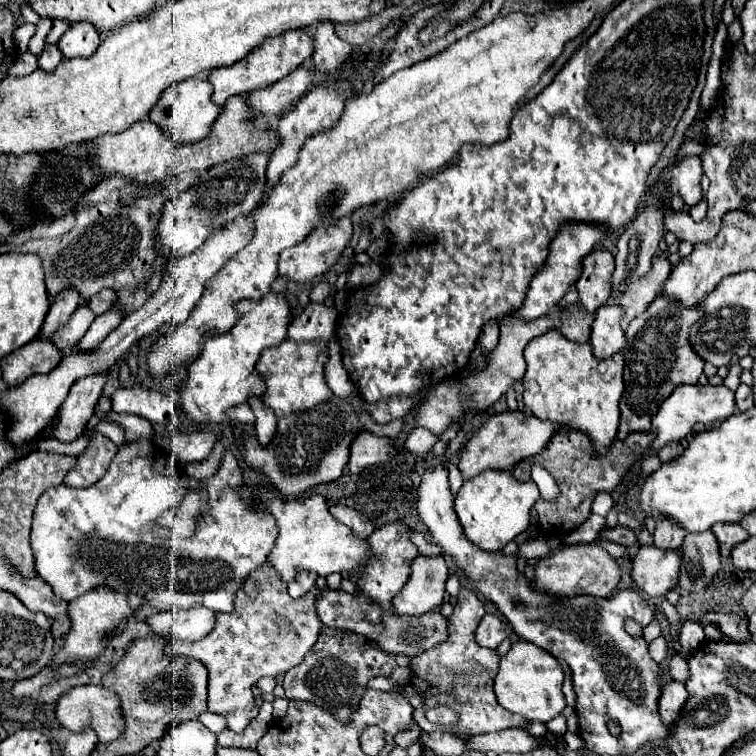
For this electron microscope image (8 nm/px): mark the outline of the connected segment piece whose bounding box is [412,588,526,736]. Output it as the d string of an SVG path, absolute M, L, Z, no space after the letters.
M462 588L458 594L458 602L454 606L454 614L448 618L448 640L412 658L412 684L424 700L422 712L440 704L450 706L458 714L454 732L462 736L498 732L526 724L522 716L516 716L500 708L494 696L492 684L494 676L498 674L500 658L496 650L480 648L474 640L474 630L478 628L478 622L482 620L484 614L486 614L484 602L478 598L478 594L470 588Z

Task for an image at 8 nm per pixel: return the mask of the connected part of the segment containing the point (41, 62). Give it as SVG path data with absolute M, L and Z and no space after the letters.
M48 44L46 50L42 52L42 56L38 58L38 66L44 68L44 70L48 70L48 72L54 72L56 66L60 64L60 60L62 60L60 48L56 44Z

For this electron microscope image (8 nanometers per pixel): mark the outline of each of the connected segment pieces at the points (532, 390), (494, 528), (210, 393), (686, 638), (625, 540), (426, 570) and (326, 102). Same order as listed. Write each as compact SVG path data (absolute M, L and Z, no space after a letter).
M550 330L544 336L530 340L528 348L524 350L528 364L522 380L524 404L540 420L558 422L572 430L584 432L592 440L594 454L604 456L618 432L618 404L620 396L624 394L624 356L614 354L608 360L596 360L588 348L588 344L566 340L558 330Z
M486 470L470 480L464 480L454 500L456 516L464 528L464 536L486 552L502 550L510 540L524 532L530 524L530 510L540 498L534 482L518 482L510 472Z
M268 292L258 302L238 302L240 320L232 330L214 334L202 344L200 356L188 368L188 380L180 388L180 410L186 420L196 424L224 424L230 422L228 412L236 406L250 404L250 398L264 394L264 382L256 376L256 362L264 348L274 348L286 340L290 322L290 306L286 298Z
M686 622L686 624L682 626L682 632L680 632L682 656L688 658L688 654L690 654L692 650L696 650L704 640L706 640L706 636L704 636L702 624L698 624L698 622Z
M616 526L616 528L612 528L612 530L602 530L600 536L608 538L608 540L612 540L612 542L624 544L624 546L634 546L634 544L638 544L638 532L626 528L626 526Z
M438 554L436 562L432 562L428 556L418 556L408 582L392 600L396 614L420 616L438 608L444 598L446 580L448 566L444 554Z
M324 82L316 88L312 88L308 94L304 94L296 106L284 114L278 122L278 132L282 136L282 144L276 152L272 152L270 160L268 160L268 168L266 168L266 176L268 176L268 184L270 182L276 182L280 178L280 174L284 170L288 170L294 162L296 162L296 154L298 154L298 148L304 144L304 140L316 132L322 132L322 130L328 130L342 114L344 110L344 102L348 98L348 92L350 92L350 84L348 82Z

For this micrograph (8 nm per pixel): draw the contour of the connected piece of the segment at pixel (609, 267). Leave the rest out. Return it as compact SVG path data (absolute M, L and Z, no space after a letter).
M596 250L584 258L584 272L576 282L580 304L588 312L596 312L610 296L614 274L614 254L608 250Z

